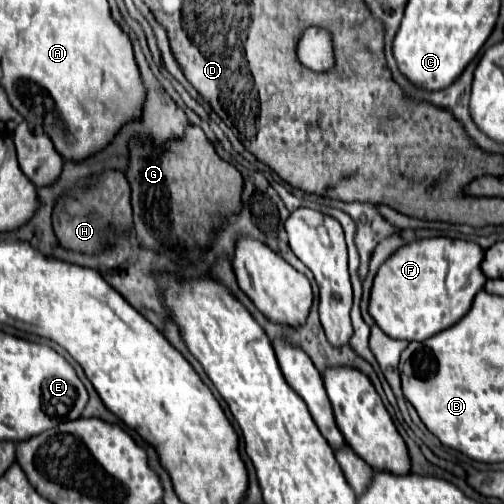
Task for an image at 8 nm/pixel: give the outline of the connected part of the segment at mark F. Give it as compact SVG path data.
M445 236L409 242L381 264L371 288L369 314L395 340L423 342L459 322L487 280L481 272L483 250L475 242Z

